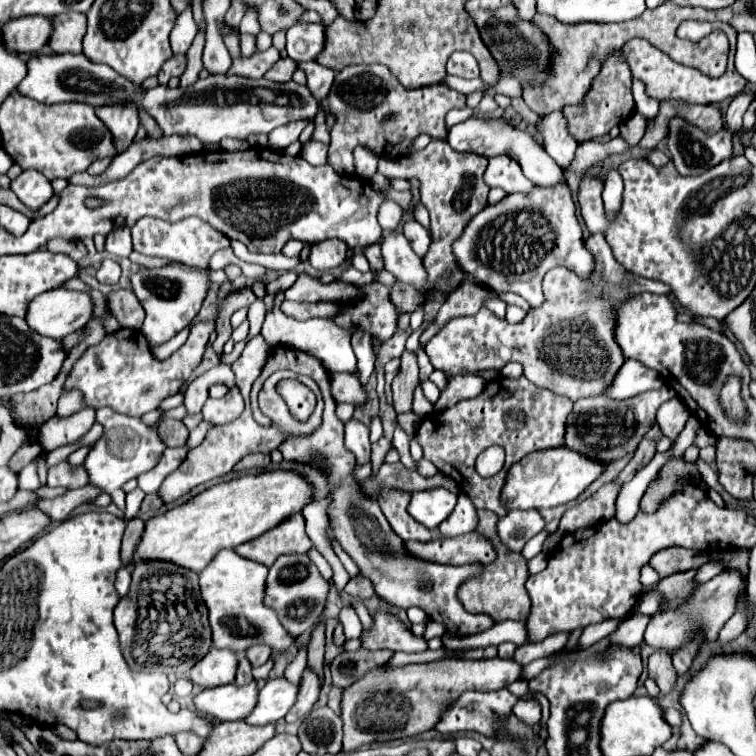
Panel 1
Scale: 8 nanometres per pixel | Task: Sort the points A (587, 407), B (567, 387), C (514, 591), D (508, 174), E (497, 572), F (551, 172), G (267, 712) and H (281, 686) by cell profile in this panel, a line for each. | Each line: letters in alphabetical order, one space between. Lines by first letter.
A
B
C E
D
F
G H

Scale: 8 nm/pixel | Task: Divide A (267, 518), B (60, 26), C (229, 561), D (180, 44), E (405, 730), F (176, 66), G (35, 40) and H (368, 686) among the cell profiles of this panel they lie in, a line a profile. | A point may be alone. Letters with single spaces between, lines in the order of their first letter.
A
B
C
D
E H
F
G

